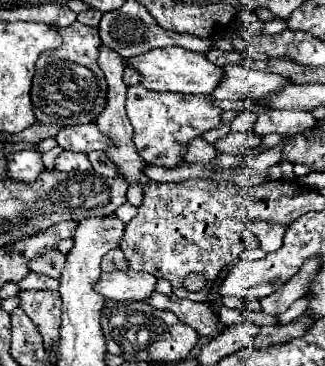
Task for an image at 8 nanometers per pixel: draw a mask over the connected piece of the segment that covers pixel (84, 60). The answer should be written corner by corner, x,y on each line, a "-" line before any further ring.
74,22
68,28
60,28
62,46
52,52
42,52
36,62
36,74
32,80
32,106
40,124
90,124
106,108
108,84
98,64
98,48
102,44
98,28

